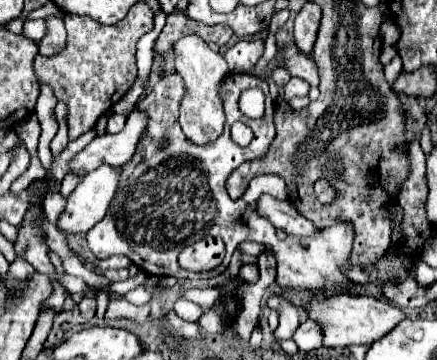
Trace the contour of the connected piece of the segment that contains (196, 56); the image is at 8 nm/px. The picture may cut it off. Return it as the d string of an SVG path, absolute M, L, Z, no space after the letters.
M184 36L174 44L174 58L176 58L176 72L182 76L186 84L186 96L180 102L180 126L194 144L214 142L226 122L224 102L218 92L218 84L228 76L228 64L222 54L214 52L200 36Z

